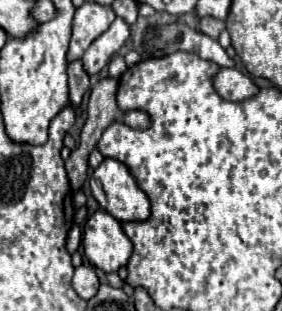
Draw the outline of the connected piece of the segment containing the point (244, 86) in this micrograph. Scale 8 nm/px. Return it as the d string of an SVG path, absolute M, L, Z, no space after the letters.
M223 68L215 76L213 84L219 96L231 102L243 102L259 94L259 88L253 84L253 80L235 68Z

